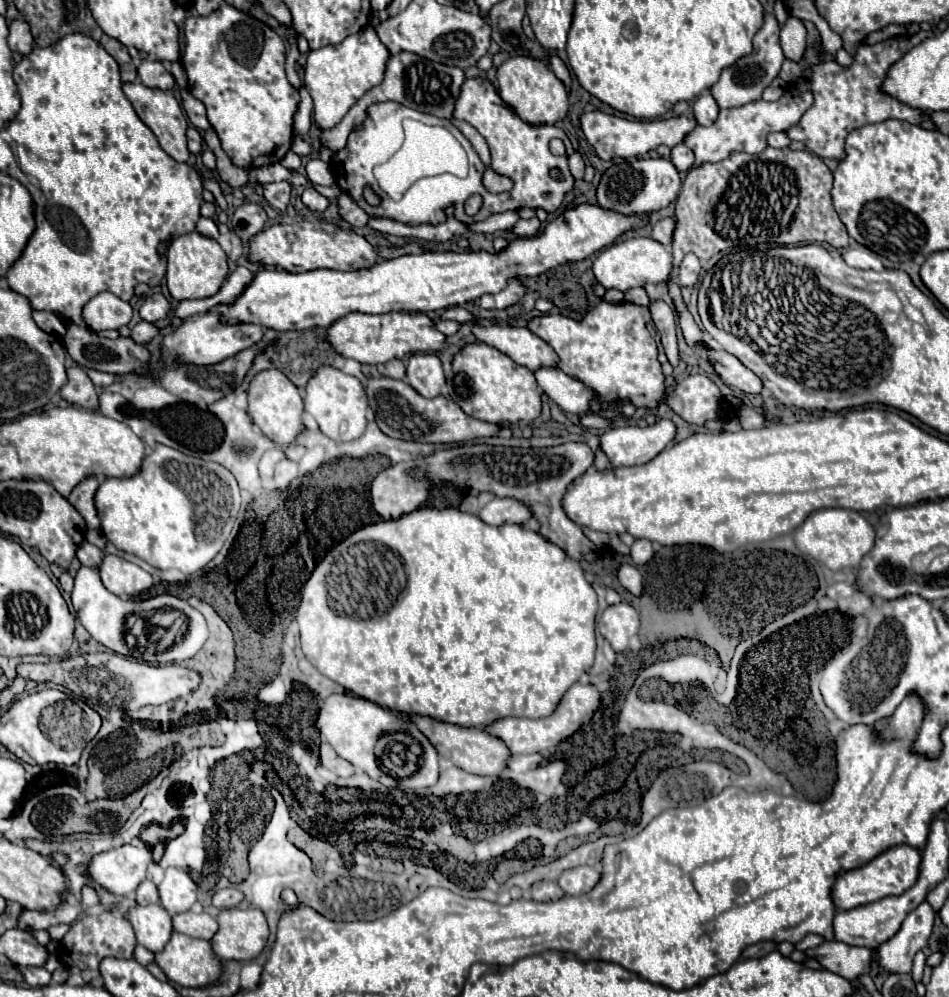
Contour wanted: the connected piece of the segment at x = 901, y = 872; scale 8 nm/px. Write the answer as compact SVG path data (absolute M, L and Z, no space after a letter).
M910 845L892 847L884 851L880 857L866 863L864 867L842 873L834 885L832 899L838 909L854 909L858 905L866 905L866 903L872 903L890 895L900 895L916 883L920 861L922 861L922 855L918 849L912 849Z

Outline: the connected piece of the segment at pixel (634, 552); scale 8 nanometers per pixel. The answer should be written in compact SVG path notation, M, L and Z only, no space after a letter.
M636 539L634 545L630 547L630 557L636 565L644 565L654 557L654 547L646 539Z

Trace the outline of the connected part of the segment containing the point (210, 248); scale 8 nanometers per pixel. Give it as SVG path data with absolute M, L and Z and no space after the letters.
M196 231L176 237L170 243L166 257L168 257L168 269L166 269L168 291L170 291L172 299L176 299L176 301L212 297L218 293L224 279L228 277L228 257L222 251L222 247L218 245L218 241L202 237Z

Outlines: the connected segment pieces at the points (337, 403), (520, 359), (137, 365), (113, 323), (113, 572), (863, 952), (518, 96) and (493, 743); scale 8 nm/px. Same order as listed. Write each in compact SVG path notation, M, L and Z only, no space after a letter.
M324 365L316 371L316 375L306 385L304 405L306 405L304 409L316 419L320 431L334 441L354 441L362 437L366 431L368 403L366 403L364 387L356 377L346 375L338 369Z
M472 327L474 335L490 345L496 347L498 351L506 353L512 361L518 365L530 369L532 373L540 369L540 365L548 365L556 369L556 353L554 349L544 343L540 337L530 333L528 329L518 329L518 327Z
M70 325L68 333L64 335L64 343L66 349L70 353L70 357L88 369L96 369L96 371L106 371L106 373L130 373L130 371L138 371L144 373L144 367L150 361L150 353L146 351L144 345L134 343L128 337L118 337L118 339L102 339L90 331L86 331L84 327L78 325Z
M108 291L92 297L84 307L84 321L94 331L118 329L122 325L128 325L130 319L132 319L130 303L122 301L120 297Z
M120 555L104 557L100 565L100 577L102 577L104 587L122 599L140 595L154 585L152 575L148 571L144 571L136 563L126 561Z
M824 941L822 945L808 949L808 957L814 957L824 969L854 981L860 973L868 973L872 963L872 949L852 947L840 941Z
M510 57L506 59L498 71L498 93L506 105L510 105L518 117L530 125L542 123L556 123L566 117L568 113L568 91L562 81L548 69L544 63L530 59L530 57Z
M412 717L414 725L430 739L430 743L438 749L440 757L446 757L456 767L474 773L474 775L498 775L506 769L512 753L508 753L508 747L498 737L492 737L486 729L478 727L458 727L450 723L442 723L430 717Z

